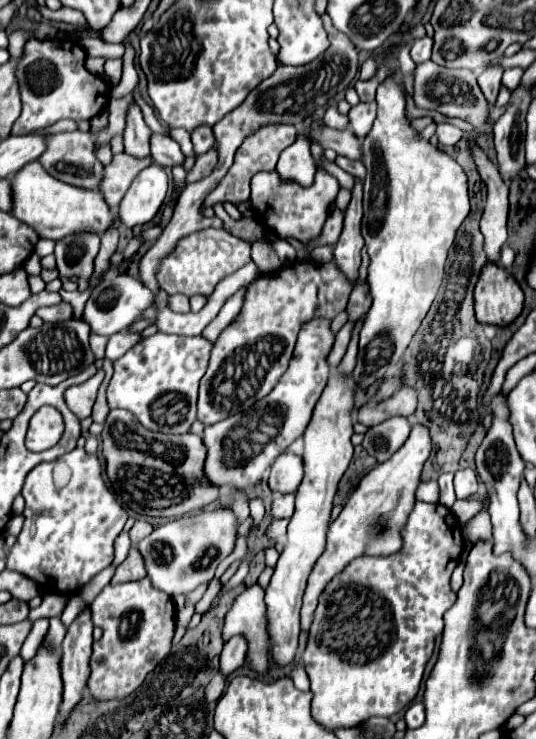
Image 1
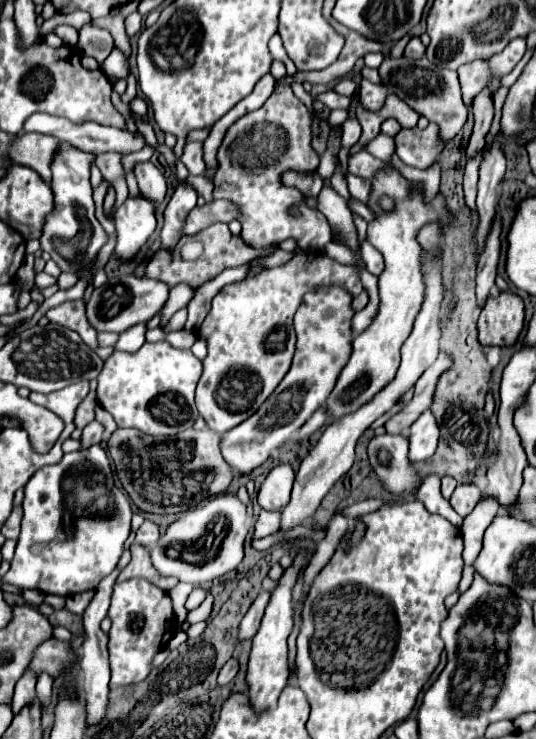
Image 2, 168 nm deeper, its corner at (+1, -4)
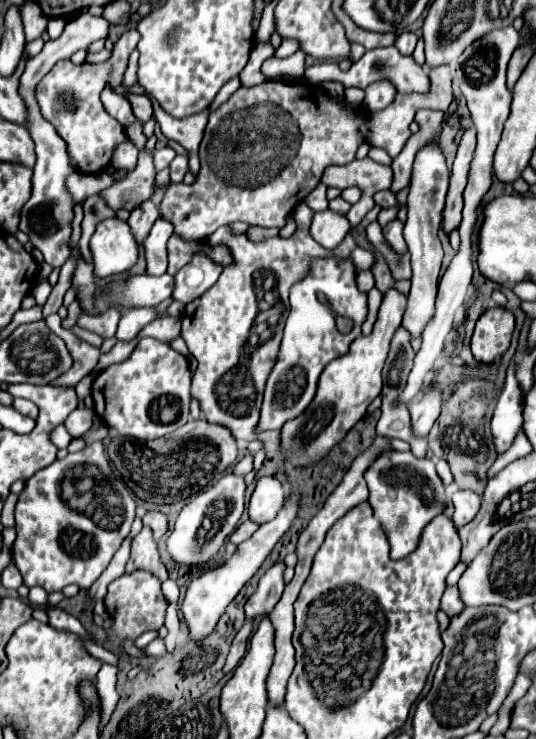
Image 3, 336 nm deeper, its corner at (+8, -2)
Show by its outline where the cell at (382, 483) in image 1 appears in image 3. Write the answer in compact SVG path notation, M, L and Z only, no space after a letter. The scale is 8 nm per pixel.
M434 388L430 394L418 398L416 402L410 402L410 414L412 414L412 432L418 438L426 438L434 420L440 414L442 404L442 392Z

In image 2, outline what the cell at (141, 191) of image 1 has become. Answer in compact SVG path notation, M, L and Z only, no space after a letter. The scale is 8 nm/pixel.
M115 212L113 222L117 230L115 256L123 262L135 258L155 232L155 212Z

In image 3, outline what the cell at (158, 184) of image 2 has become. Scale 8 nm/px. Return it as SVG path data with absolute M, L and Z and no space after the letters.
M146 200L138 208L132 210L132 214L128 218L128 224L132 226L132 232L136 234L138 242L142 242L148 236L148 232L152 228L152 224L156 222L156 218L160 218L160 210L152 200Z

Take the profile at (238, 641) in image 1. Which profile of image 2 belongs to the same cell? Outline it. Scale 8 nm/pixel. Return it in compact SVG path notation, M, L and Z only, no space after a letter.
M263 590L257 600L251 604L249 612L245 614L243 622L241 622L241 628L239 628L239 640L247 640L247 638L253 638L259 630L259 624L261 624L261 618L265 614L265 606L269 602L269 596L271 592L269 590Z

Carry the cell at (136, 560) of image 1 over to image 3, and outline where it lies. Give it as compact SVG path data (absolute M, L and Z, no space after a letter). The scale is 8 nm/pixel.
M142 528L142 532L132 540L132 554L130 554L126 572L132 572L132 570L152 572L160 582L168 580L168 572L164 564L160 562L160 554L152 538L152 530L148 528Z

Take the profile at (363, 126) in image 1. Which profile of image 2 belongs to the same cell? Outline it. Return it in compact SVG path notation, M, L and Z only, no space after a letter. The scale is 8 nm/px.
M363 80L359 88L359 98L367 110L379 110L385 104L387 88L383 88L383 84L371 84L369 80Z

